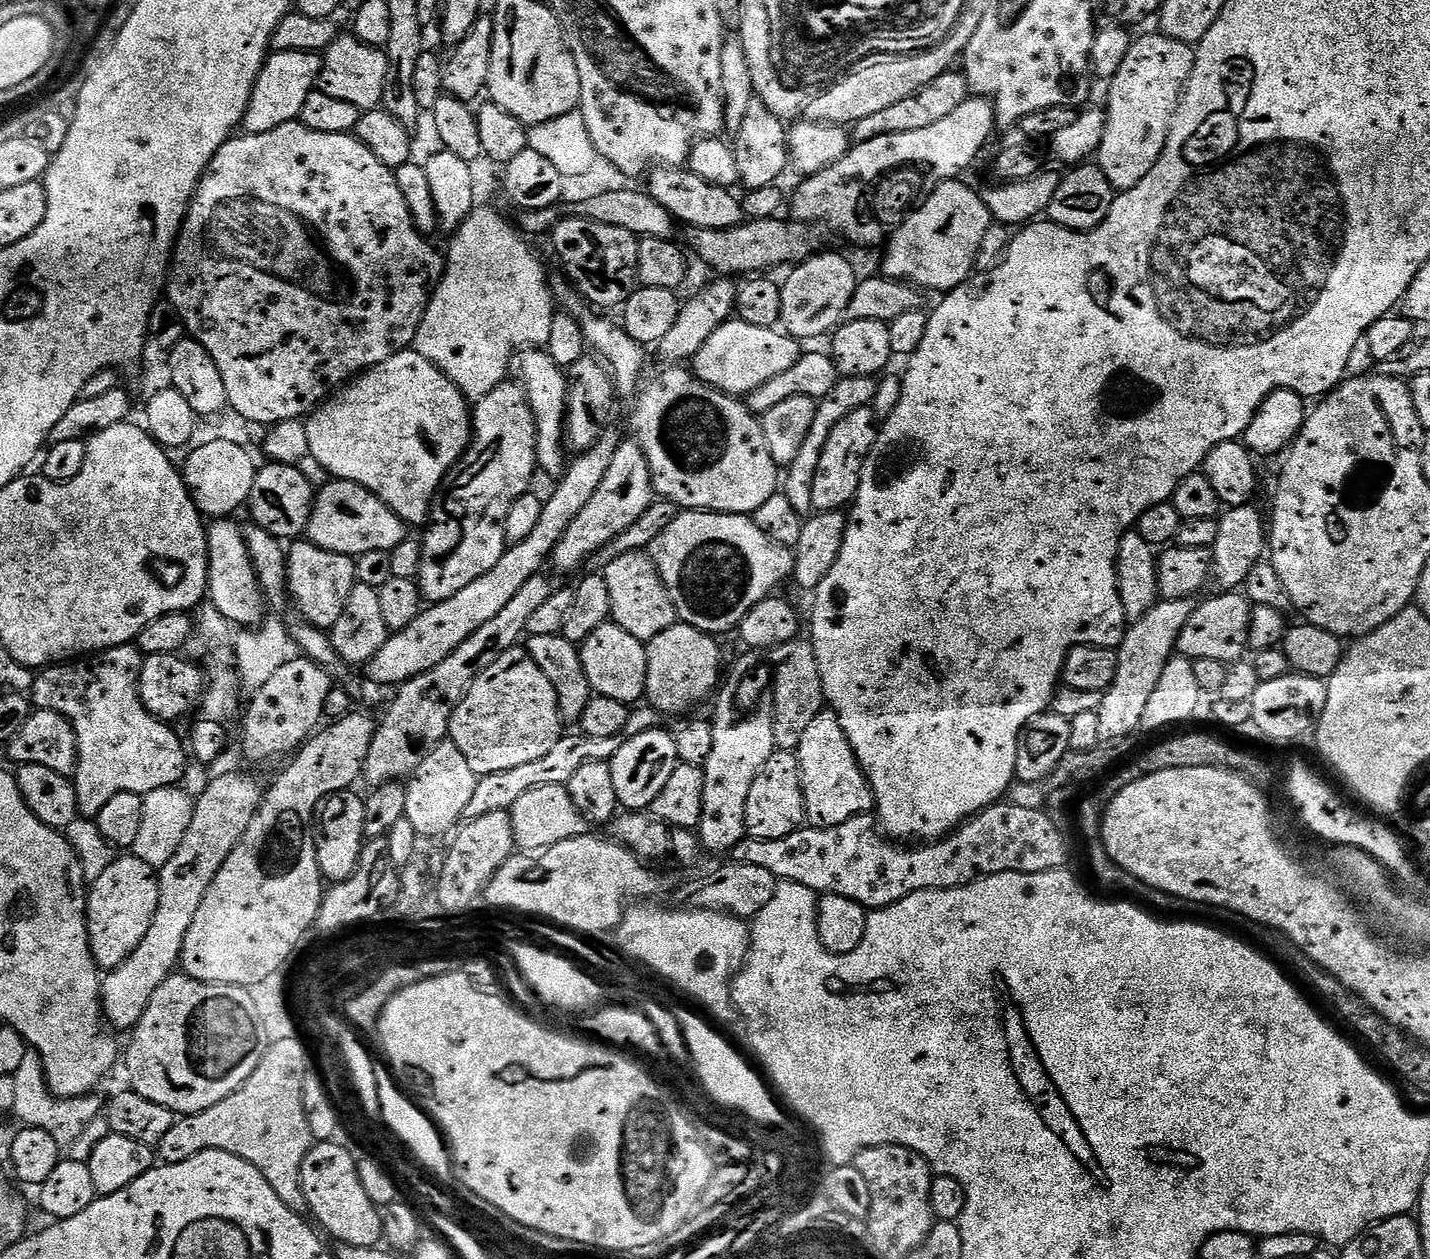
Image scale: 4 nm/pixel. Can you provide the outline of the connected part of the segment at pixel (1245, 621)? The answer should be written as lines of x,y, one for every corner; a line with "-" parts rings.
1221,591
1209,600
1195,605
1189,621
1178,634
1175,651
1188,660
1215,658
1217,662
1229,665
1243,657
1248,648
1248,627
1253,605
1247,596
1239,591

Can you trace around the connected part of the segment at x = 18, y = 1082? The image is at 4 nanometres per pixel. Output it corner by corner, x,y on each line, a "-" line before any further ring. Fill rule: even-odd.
29,1049
25,1060
14,1074
14,1106
13,1115
18,1116
25,1127
45,1130
50,1134
54,1142
58,1142
61,1148
68,1148
82,1130
103,1111
104,1100
97,1094
76,1096
74,1099
62,1099
53,1095
47,1088
47,1080
44,1079
44,1064
35,1049

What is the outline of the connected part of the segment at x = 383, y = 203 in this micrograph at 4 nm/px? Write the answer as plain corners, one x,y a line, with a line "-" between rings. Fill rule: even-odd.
299,122
283,124
262,134
236,134
230,143
221,146
218,154
214,154
188,204
188,212
180,225
170,257
166,300
174,306
174,310
178,310
187,335
198,341
210,358
214,358
214,366
218,366
218,374
222,374
222,386
226,386
228,408
252,424
281,424
307,417
360,373
413,347
416,331
428,308
430,293
444,277
445,257
436,253
432,243
414,226
410,212
406,210
406,202
398,191
395,171
382,166
382,162
378,162
378,158
374,158
374,154
370,154
370,150
366,150
355,135
322,134
-
233,146
236,147
236,157
232,160
232,172
220,172
227,166
-
227,184
232,184
229,192
224,189

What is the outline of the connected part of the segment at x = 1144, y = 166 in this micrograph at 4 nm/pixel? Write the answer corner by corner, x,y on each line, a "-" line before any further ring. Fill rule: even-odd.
1163,34
1155,35
1137,35
1133,39
1126,58
1122,58
1122,66
1118,66
1118,74
1107,85
1108,108
1098,149
1098,166
1116,190
1138,186
1158,162
1176,118
1184,85
1196,65
1193,45

